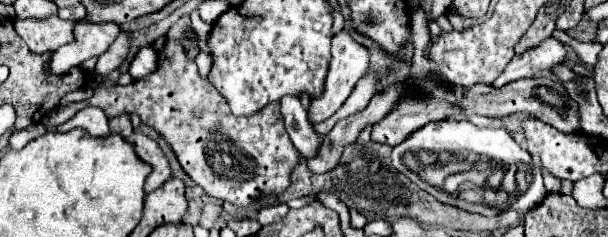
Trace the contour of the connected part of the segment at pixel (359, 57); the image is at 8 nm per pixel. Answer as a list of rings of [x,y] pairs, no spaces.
[[[345,30],[339,32],[337,36],[333,36],[333,42],[331,42],[331,64],[329,64],[327,80],[323,84],[323,96],[315,96],[315,100],[311,100],[311,108],[307,110],[307,118],[309,118],[311,126],[319,124],[319,120],[327,120],[327,116],[333,116],[341,108],[341,104],[353,92],[357,80],[365,74],[367,66],[369,66],[367,48],[357,44]]]

